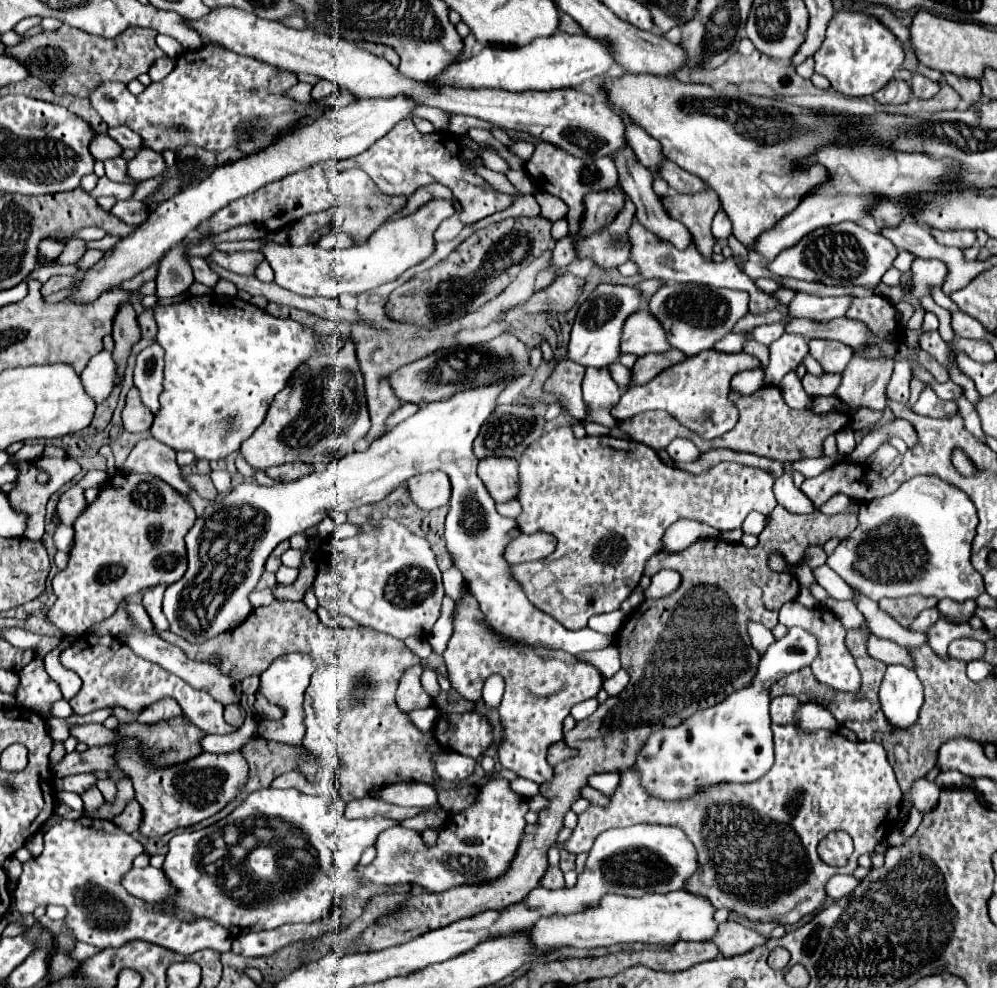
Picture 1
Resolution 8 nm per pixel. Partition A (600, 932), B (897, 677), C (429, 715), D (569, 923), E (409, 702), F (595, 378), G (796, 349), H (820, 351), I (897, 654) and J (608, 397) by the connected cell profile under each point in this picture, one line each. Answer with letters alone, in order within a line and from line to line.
A D
B
C
E
F J
G
H
I

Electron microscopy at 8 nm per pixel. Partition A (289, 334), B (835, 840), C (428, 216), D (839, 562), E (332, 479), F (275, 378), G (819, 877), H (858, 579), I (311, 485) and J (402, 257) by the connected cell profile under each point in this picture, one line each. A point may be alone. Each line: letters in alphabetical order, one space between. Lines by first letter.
A F
B
C J
D H
E I
G

